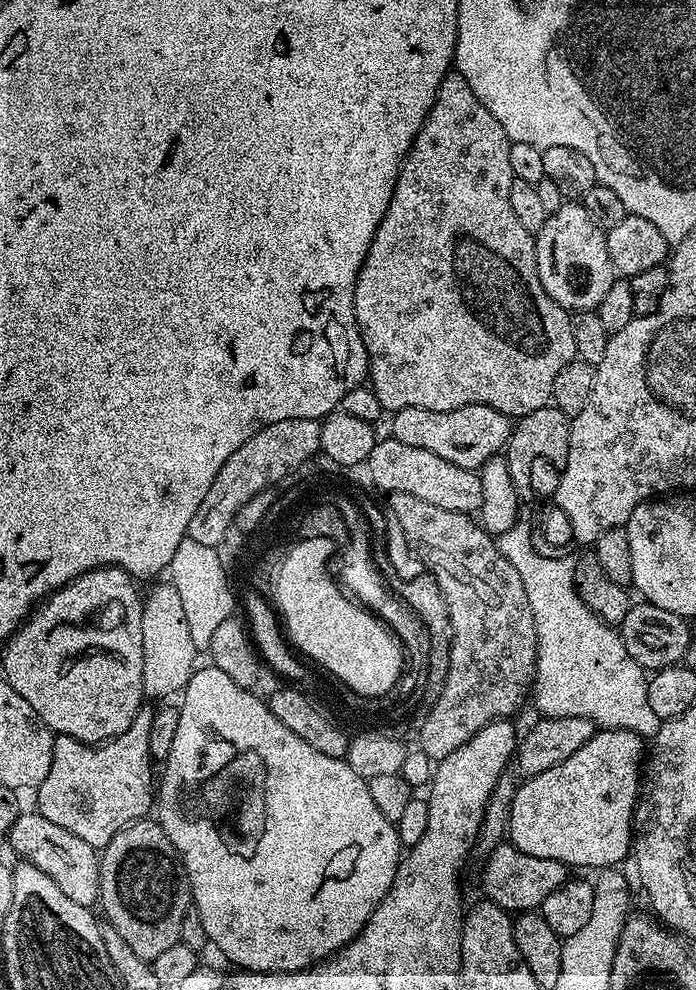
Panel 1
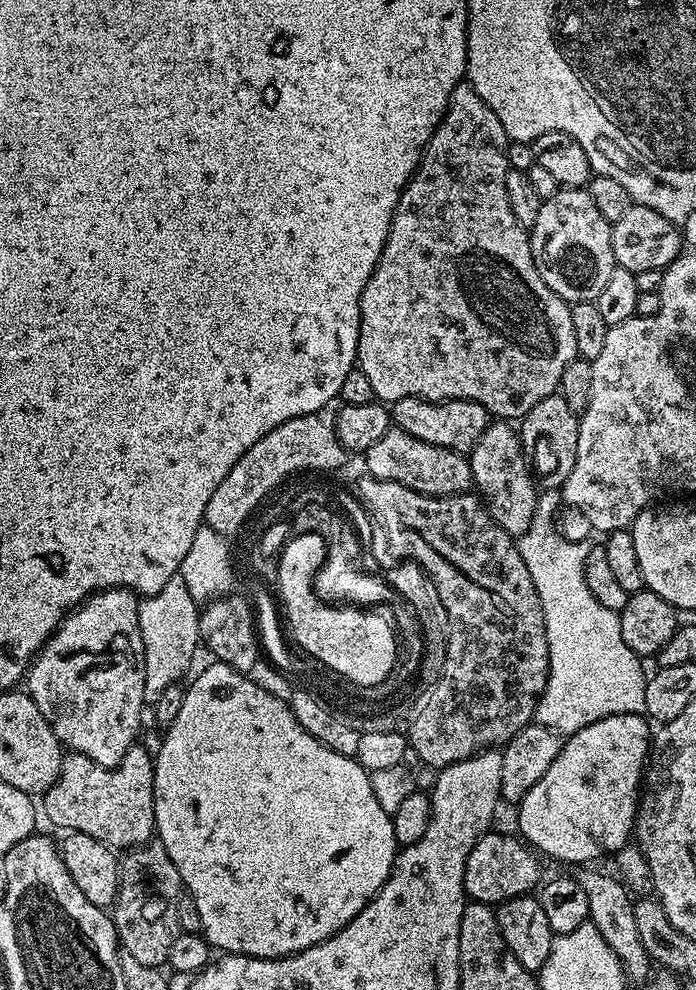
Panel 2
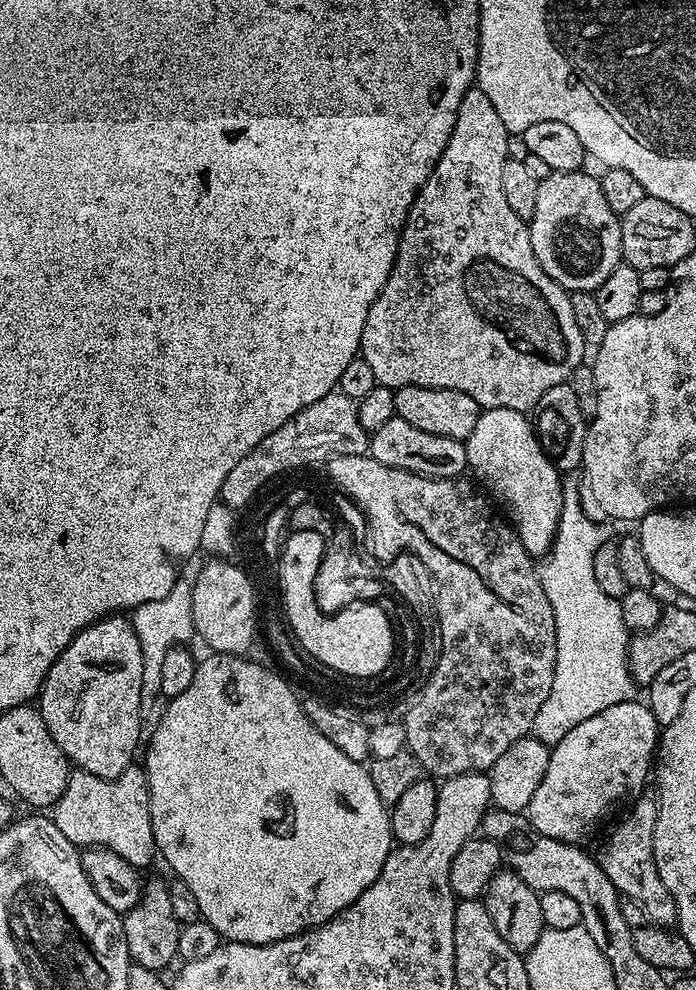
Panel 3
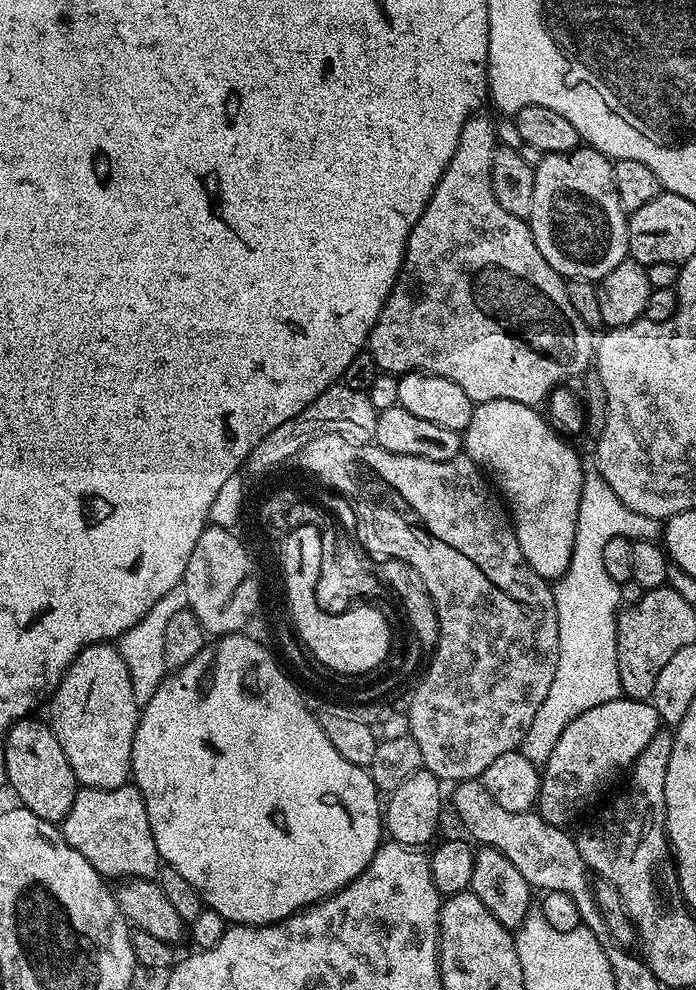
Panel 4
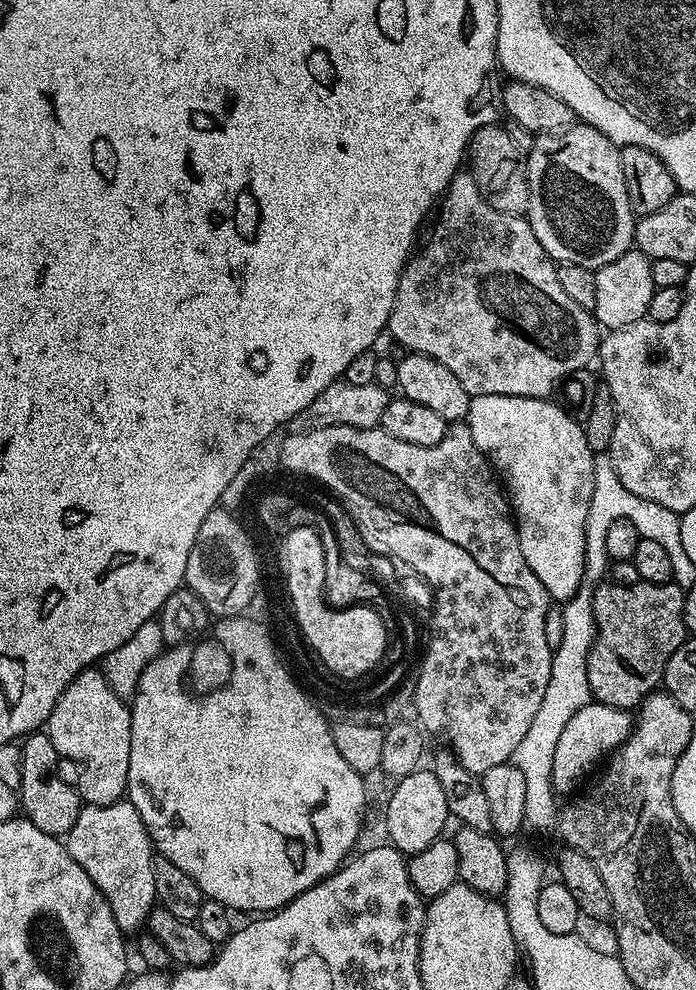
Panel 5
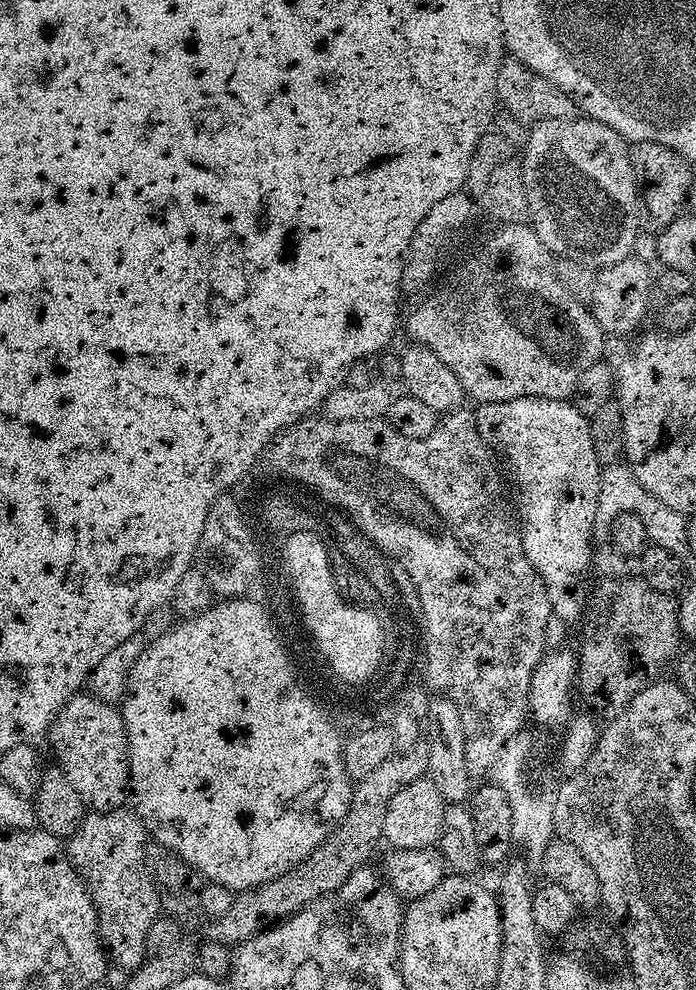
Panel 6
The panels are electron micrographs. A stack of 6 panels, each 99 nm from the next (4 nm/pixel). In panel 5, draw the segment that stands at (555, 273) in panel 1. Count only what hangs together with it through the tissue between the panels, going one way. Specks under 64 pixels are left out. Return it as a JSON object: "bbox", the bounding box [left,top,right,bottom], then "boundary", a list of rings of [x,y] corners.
{"bbox":[526,123,637,270],"boundary":[[[577,123],[576,127],[566,130],[566,134],[539,137],[533,143],[532,149],[527,152],[526,159],[528,162],[528,181],[530,182],[530,206],[528,207],[526,219],[528,225],[534,230],[534,238],[538,238],[538,242],[542,242],[546,254],[551,256],[557,265],[573,264],[574,266],[582,266],[583,268],[595,270],[606,266],[610,262],[614,262],[614,258],[618,258],[623,252],[627,252],[633,247],[637,217],[632,215],[630,198],[626,190],[626,178],[622,178],[620,148],[612,144],[610,138],[606,138],[606,134],[594,130],[588,124]]]}

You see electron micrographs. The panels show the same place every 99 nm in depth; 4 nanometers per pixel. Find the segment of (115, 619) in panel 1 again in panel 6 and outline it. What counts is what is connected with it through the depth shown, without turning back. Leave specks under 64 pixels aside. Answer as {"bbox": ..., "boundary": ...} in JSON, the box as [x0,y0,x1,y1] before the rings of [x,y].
{"bbox":[46,694,130,812],"boundary":[[[91,694],[71,696],[52,719],[46,733],[52,743],[55,763],[66,774],[70,786],[82,798],[85,809],[109,812],[125,807],[130,800],[128,787],[128,735],[121,709]]]}

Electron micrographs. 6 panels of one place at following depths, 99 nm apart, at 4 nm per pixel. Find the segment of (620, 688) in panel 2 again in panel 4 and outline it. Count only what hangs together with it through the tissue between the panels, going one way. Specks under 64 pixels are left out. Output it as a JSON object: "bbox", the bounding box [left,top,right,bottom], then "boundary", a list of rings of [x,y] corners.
{"bbox":[518,455,662,766],"boundary":[[[585,455],[583,462],[584,477],[582,478],[582,498],[578,506],[578,522],[576,523],[574,550],[570,558],[570,566],[566,570],[566,574],[562,574],[559,580],[552,584],[552,593],[554,594],[556,613],[558,614],[558,670],[554,670],[554,682],[550,682],[550,691],[547,692],[542,706],[538,706],[538,714],[534,714],[534,722],[530,722],[530,730],[526,730],[526,738],[520,743],[518,749],[522,754],[526,754],[526,758],[530,758],[530,762],[534,762],[538,766],[543,766],[543,764],[548,761],[550,753],[554,751],[554,745],[558,742],[558,738],[562,738],[562,730],[566,730],[566,726],[570,726],[570,722],[574,722],[574,718],[578,718],[578,714],[586,714],[586,710],[590,710],[594,706],[602,706],[602,702],[621,699],[622,696],[620,679],[618,678],[618,646],[616,645],[616,618],[622,607],[620,585],[614,583],[610,578],[610,574],[606,574],[606,566],[602,566],[602,549],[606,547],[606,542],[610,542],[610,538],[614,538],[615,536],[626,536],[633,542],[637,540],[656,540],[662,528],[661,521],[650,518],[646,514],[638,514],[638,510],[630,510],[630,506],[626,506],[620,501],[618,494],[614,494],[614,490],[610,490],[606,478],[602,478],[602,474],[598,470],[598,462],[596,461],[595,455]]]}

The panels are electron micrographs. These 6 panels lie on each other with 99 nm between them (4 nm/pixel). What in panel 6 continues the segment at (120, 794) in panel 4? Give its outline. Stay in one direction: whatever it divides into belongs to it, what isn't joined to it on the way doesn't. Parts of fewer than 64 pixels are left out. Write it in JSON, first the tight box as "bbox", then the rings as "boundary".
{"bbox":[66,807,161,970],"boundary":[[[127,807],[109,812],[89,811],[66,841],[68,861],[88,885],[100,927],[100,942],[113,965],[131,970],[144,963],[150,926],[161,915],[156,887],[144,871],[144,824]]]}

